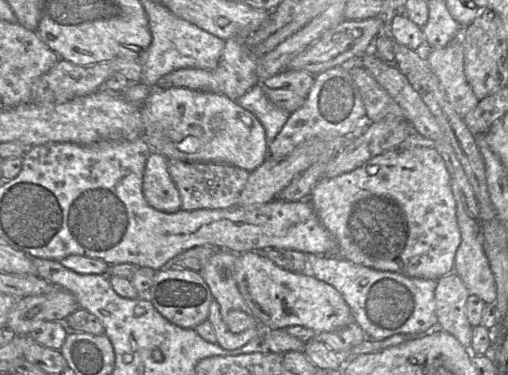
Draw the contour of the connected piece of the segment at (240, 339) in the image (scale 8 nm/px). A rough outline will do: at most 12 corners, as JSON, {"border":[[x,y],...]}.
{"border":[[213,300],[208,320],[217,344],[235,350],[262,336],[260,324],[233,333],[224,323],[220,307]]}

